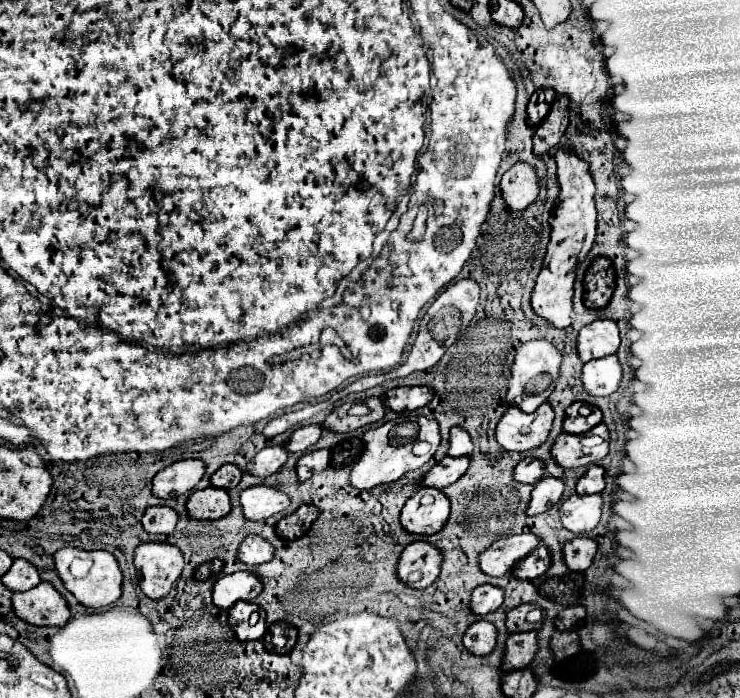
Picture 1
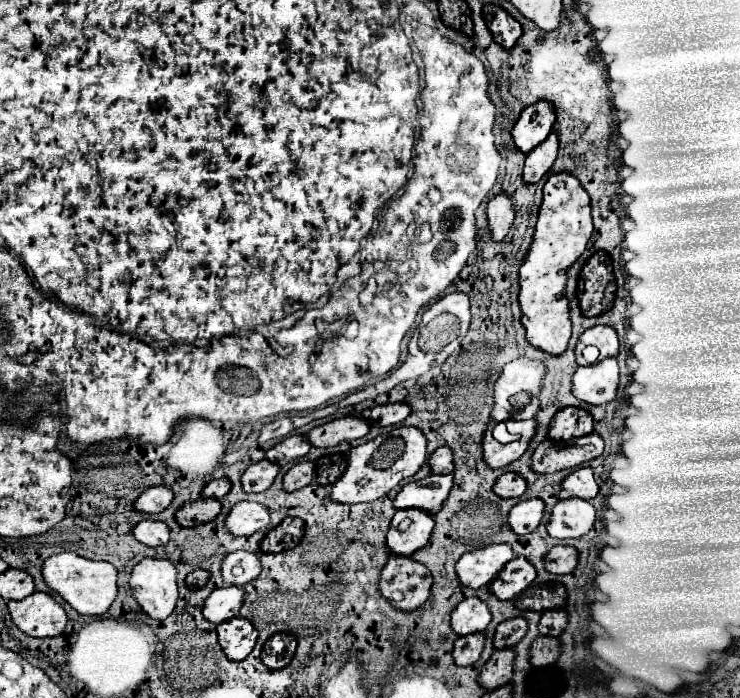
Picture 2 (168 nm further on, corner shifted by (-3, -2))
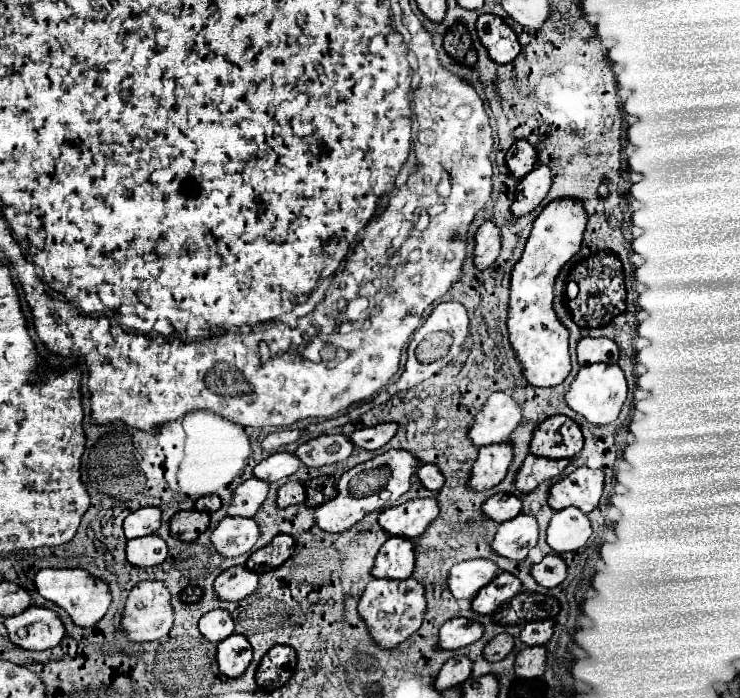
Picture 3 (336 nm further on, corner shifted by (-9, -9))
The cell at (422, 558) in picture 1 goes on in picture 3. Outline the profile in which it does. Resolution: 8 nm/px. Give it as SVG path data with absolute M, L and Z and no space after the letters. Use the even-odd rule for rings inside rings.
M409 577L409 579L373 579L359 601L359 613L369 627L371 637L385 649L391 649L405 641L411 633L415 633L425 617L427 601L425 601L425 587Z

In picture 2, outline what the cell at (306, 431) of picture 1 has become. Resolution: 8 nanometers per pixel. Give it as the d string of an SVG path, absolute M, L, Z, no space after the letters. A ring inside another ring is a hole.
M293 434L293 436L287 436L283 438L281 442L277 442L273 448L269 448L265 452L265 458L271 460L271 462L277 462L279 466L285 466L289 464L291 460L297 460L297 458L303 458L307 452L309 452L309 442L305 440L305 436L299 436L299 434Z

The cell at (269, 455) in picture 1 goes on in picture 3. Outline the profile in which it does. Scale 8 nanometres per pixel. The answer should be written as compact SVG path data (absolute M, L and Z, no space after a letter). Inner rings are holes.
M251 477L235 489L227 513L237 517L253 517L261 507L261 503L265 501L267 493L269 493L269 481Z

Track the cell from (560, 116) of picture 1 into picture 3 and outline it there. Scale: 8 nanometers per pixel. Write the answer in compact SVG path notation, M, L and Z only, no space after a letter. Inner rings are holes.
M537 165L517 185L517 195L511 205L513 215L521 217L533 211L545 199L549 189L551 189L551 169L547 165Z

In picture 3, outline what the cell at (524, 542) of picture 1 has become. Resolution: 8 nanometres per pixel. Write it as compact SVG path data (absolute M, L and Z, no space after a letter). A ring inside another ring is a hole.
M489 559L461 561L451 569L447 585L457 599L473 599L479 589L483 589L485 585L489 585L489 581L493 581L493 577L497 577L497 571L499 567Z

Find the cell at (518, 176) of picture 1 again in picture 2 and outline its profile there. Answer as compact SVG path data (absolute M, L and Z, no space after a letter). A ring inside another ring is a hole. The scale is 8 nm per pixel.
M505 194L495 196L493 200L487 202L485 214L487 214L487 222L489 222L493 242L501 242L507 236L507 232L513 224L513 218L515 218L511 200Z

